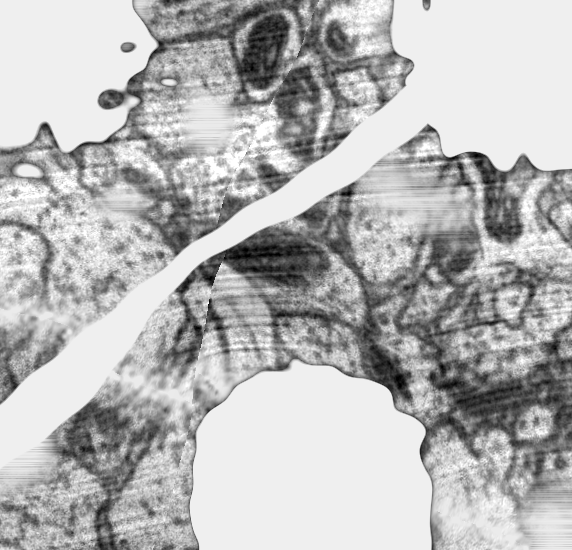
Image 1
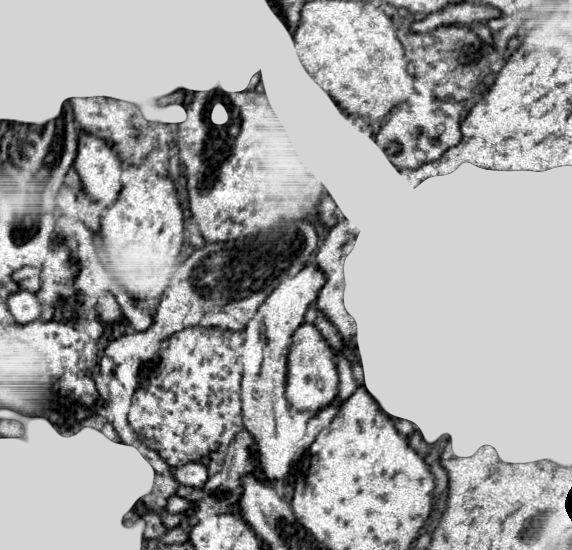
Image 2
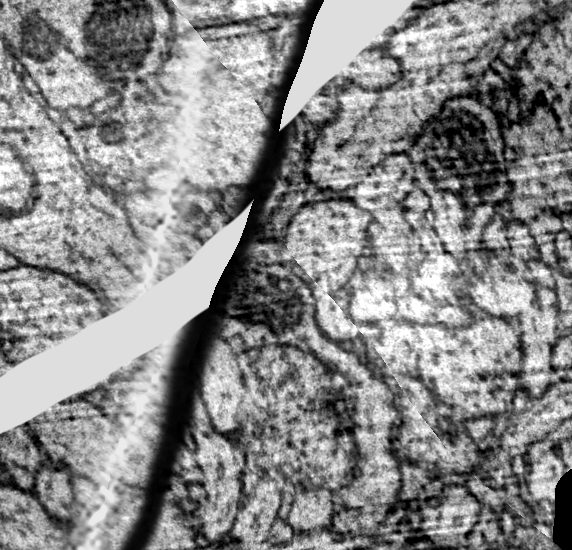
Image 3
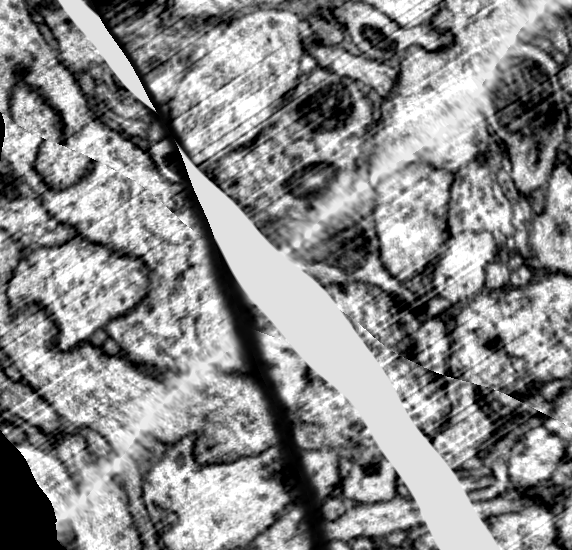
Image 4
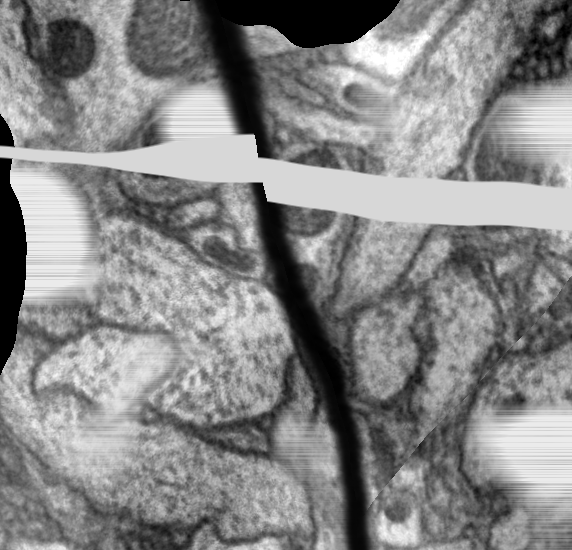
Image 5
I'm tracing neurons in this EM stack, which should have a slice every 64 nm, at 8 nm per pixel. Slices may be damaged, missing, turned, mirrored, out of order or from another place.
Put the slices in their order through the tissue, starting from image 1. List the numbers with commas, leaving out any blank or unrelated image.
1, 2, 3, 4, 5

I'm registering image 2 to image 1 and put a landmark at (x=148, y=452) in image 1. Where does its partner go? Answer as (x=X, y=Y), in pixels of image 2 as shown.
(x=387, y=423)

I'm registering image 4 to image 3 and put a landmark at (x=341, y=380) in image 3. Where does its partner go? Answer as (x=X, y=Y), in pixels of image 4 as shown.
(x=410, y=314)

